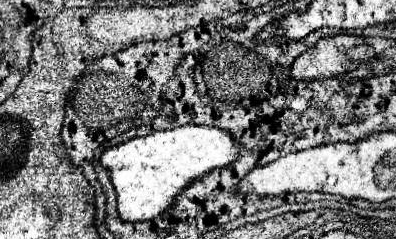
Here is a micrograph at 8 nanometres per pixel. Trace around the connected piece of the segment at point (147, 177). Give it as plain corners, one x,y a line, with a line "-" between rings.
183,125
169,131
155,131
147,137
129,139
109,147
101,163
109,169
117,191
117,209
123,221
151,221
171,209
177,197
203,175
227,167
239,157
241,143
225,129
205,125

